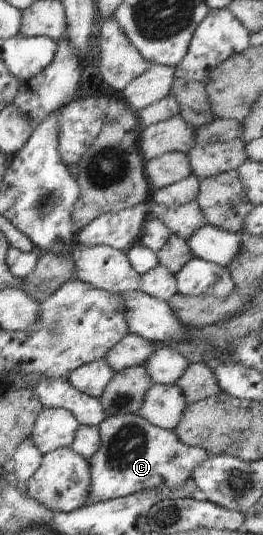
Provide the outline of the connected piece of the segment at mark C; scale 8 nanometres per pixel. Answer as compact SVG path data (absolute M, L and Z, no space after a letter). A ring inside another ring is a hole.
M137 413L107 415L98 425L98 430L101 445L86 459L89 464L90 492L83 506L128 496L152 487L180 486L201 462L213 456L203 448L181 443L173 430L154 426Z

